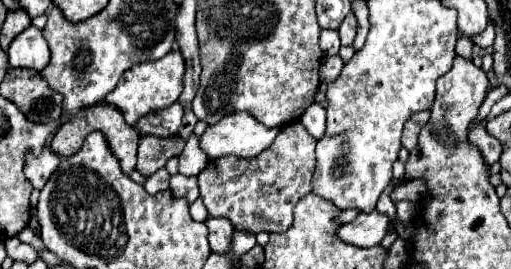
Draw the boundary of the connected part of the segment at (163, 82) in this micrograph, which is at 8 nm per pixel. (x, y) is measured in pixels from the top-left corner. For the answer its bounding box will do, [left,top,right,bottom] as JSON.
[105,50,185,126]

